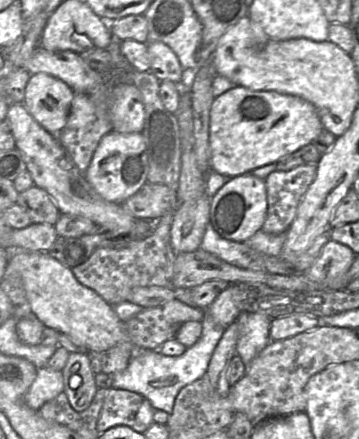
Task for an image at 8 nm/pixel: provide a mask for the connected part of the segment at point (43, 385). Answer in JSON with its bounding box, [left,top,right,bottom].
[24,366,64,410]

